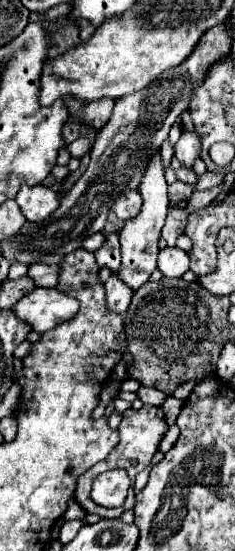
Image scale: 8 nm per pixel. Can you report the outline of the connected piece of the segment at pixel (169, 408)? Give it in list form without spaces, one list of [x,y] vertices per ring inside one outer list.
[[[167,399],[167,401],[161,405],[161,409],[163,409],[163,413],[165,413],[165,419],[167,419],[169,425],[175,425],[175,419],[179,417],[181,407],[183,407],[183,403],[181,403],[179,399]]]

